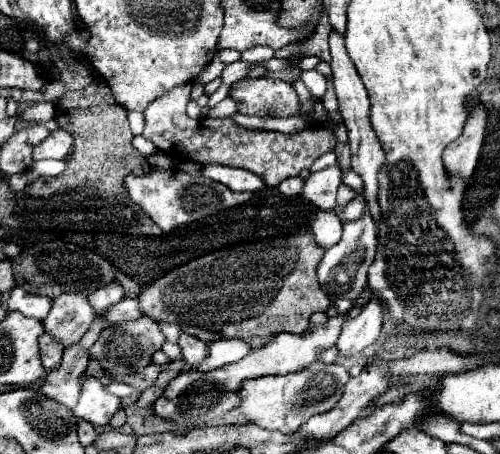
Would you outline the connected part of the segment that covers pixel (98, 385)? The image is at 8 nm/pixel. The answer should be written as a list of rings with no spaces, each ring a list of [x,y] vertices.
[[[86,378],[74,414],[94,426],[106,426],[120,406],[122,400],[110,394],[98,378]]]

